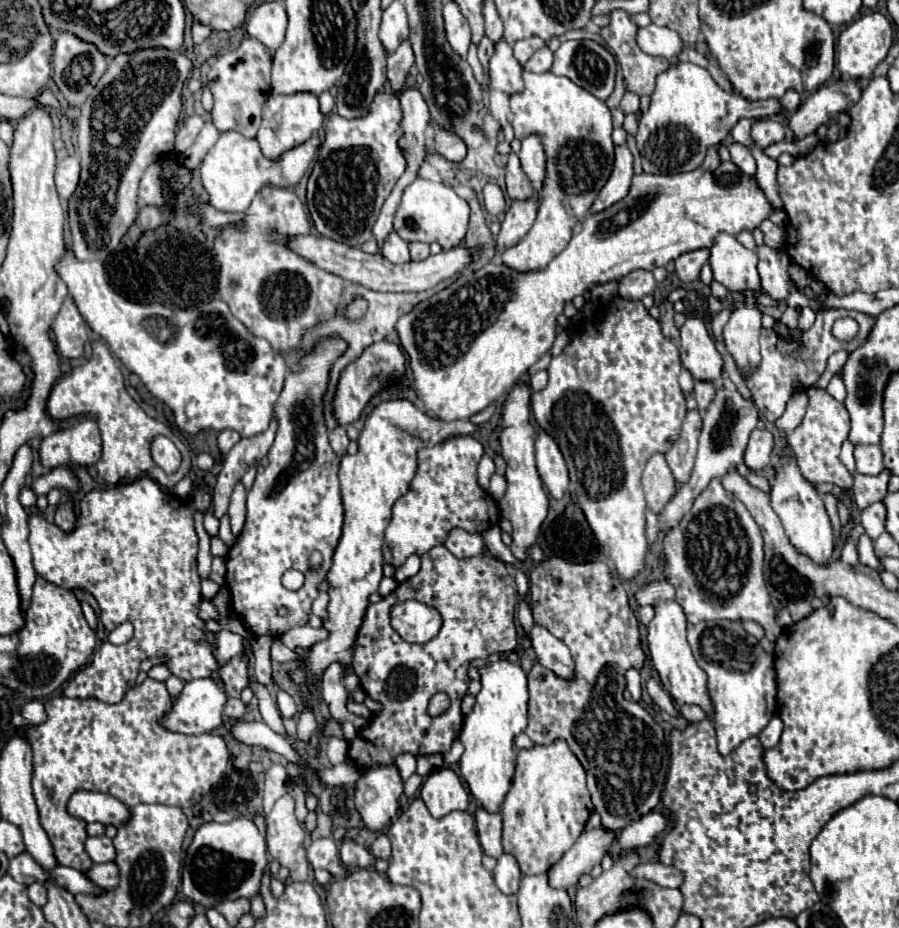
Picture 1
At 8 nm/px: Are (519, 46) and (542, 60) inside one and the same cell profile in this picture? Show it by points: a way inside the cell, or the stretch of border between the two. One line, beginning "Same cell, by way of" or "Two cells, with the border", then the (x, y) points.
Two cells, with the border (523, 64), (540, 47), (547, 44)

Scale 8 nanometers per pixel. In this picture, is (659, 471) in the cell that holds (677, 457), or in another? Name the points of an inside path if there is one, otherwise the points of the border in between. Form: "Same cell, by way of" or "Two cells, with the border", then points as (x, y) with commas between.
Two cells, with the border (665, 454), (666, 461), (668, 462), (668, 467), (670, 467), (670, 469), (672, 470), (672, 475), (674, 476), (675, 482), (677, 482), (678, 486)

